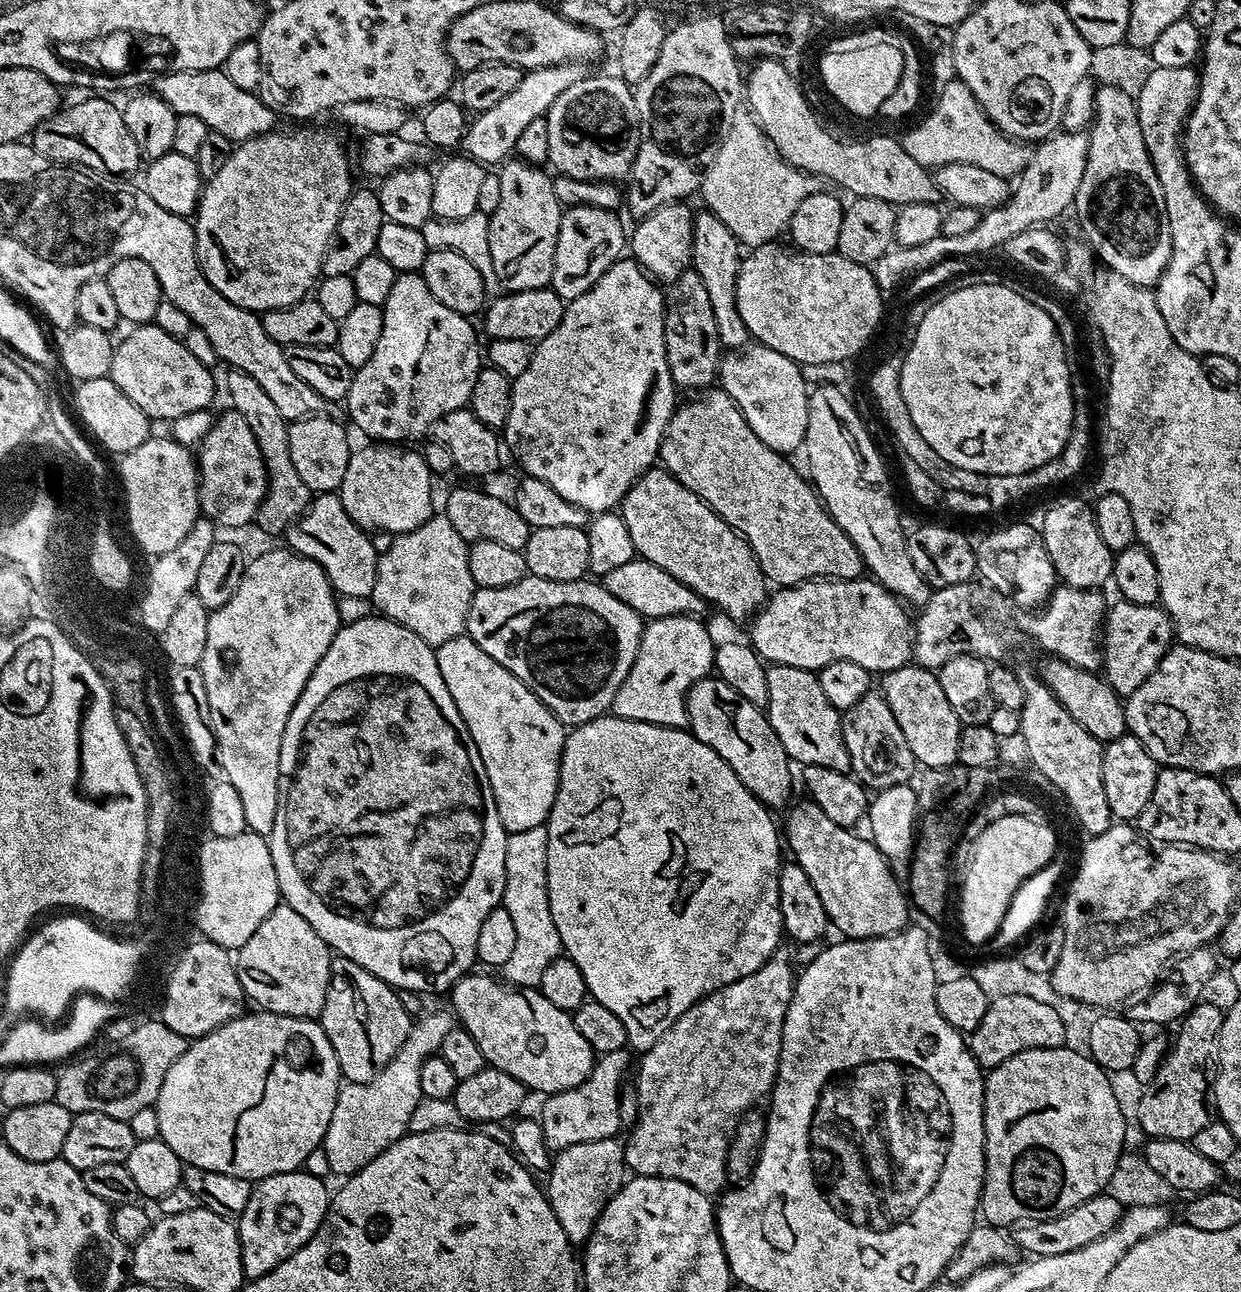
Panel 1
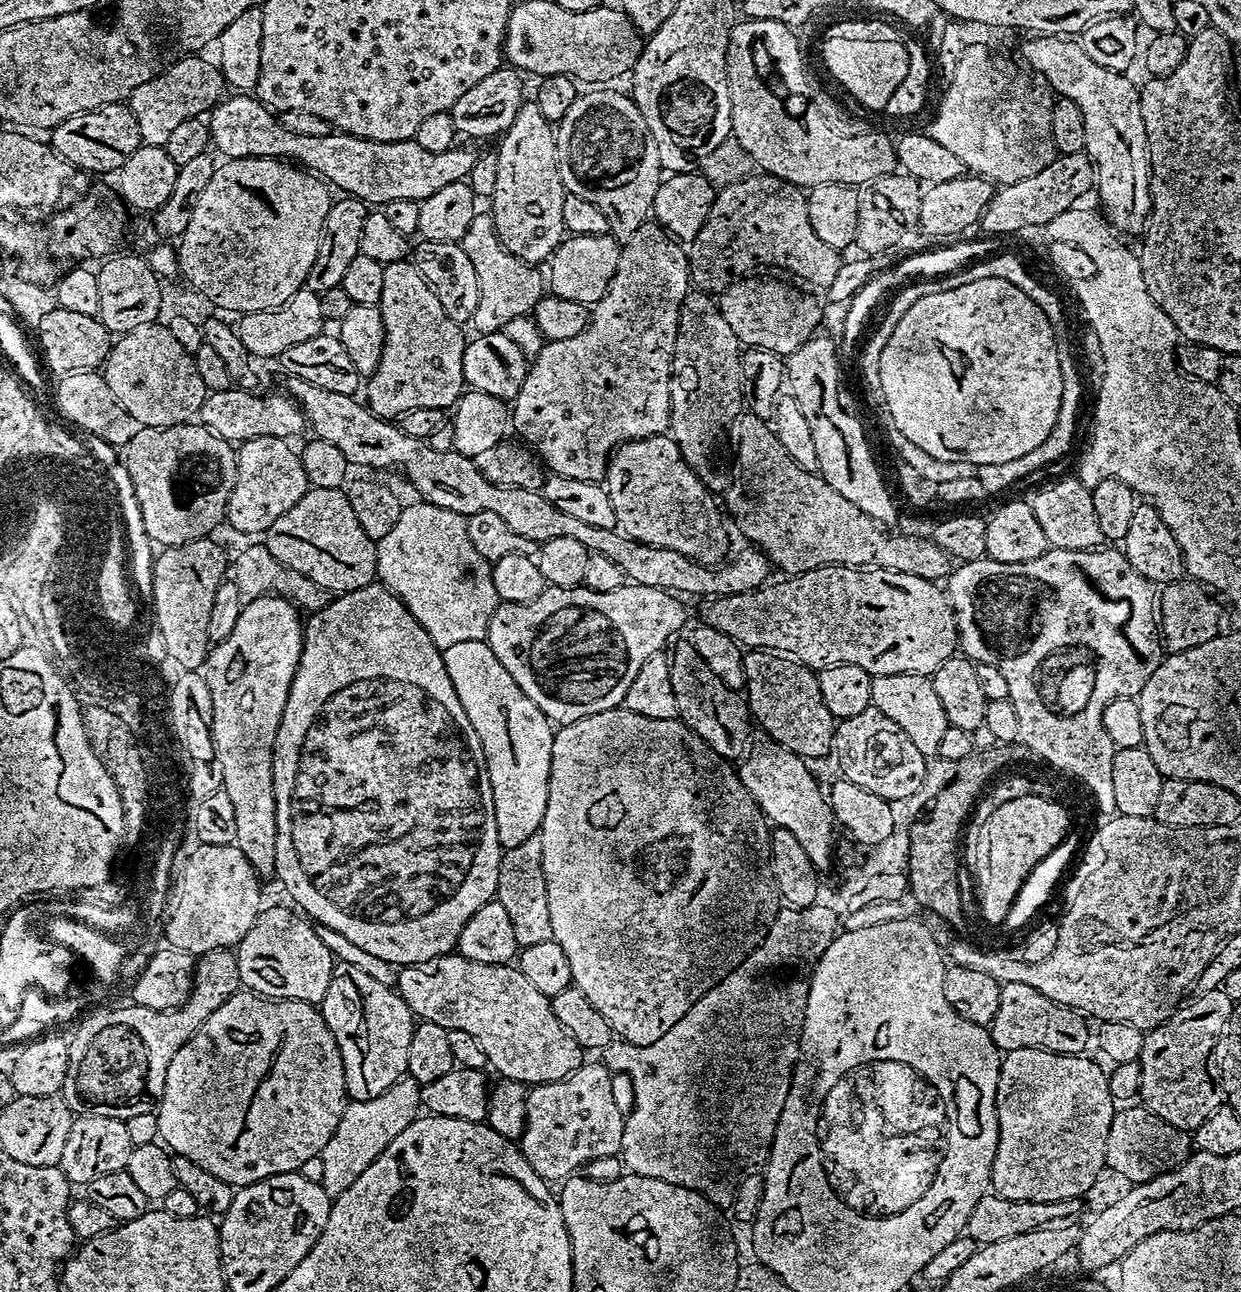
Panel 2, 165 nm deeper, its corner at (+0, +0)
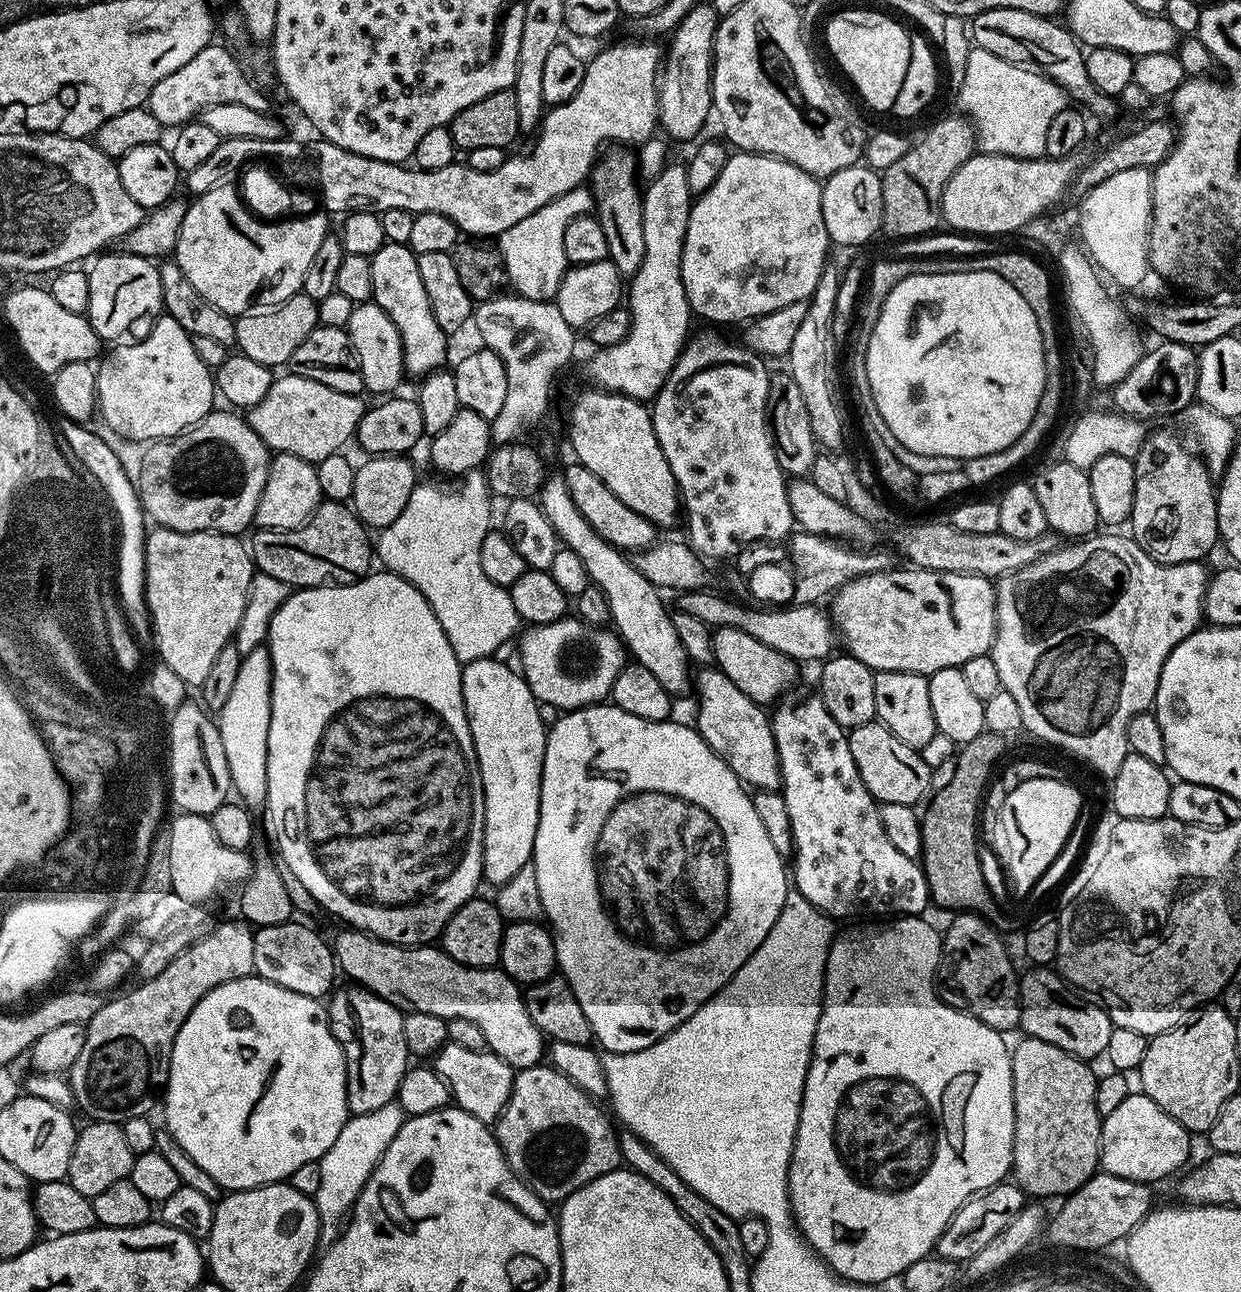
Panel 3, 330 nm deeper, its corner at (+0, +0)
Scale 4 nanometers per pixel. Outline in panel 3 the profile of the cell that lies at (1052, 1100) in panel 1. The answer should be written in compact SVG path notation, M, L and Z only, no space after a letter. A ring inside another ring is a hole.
M1021 1039L1021 1044L1011 1049L1012 1093L1014 1094L1014 1146L1012 1171L1015 1183L1032 1198L1060 1196L1067 1198L1096 1175L1100 1163L1100 1126L1102 1118L1094 1106L1097 1078L1085 1061L1072 1056L1050 1042Z

